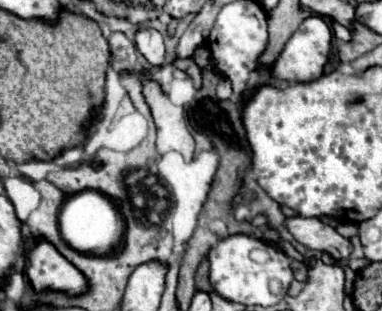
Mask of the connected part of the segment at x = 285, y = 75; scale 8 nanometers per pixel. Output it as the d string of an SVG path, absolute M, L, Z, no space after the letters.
M308 17L298 31L288 39L288 43L284 45L282 53L278 55L278 61L274 61L274 81L298 81L298 83L306 83L306 81L316 81L318 77L322 77L324 73L324 65L328 61L328 53L330 53L330 27L326 25L326 21L322 17Z

